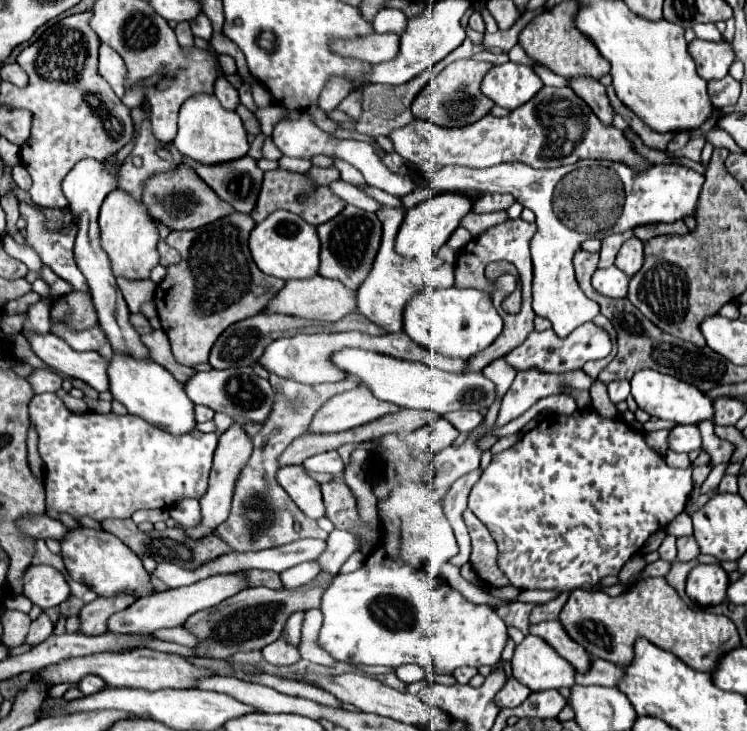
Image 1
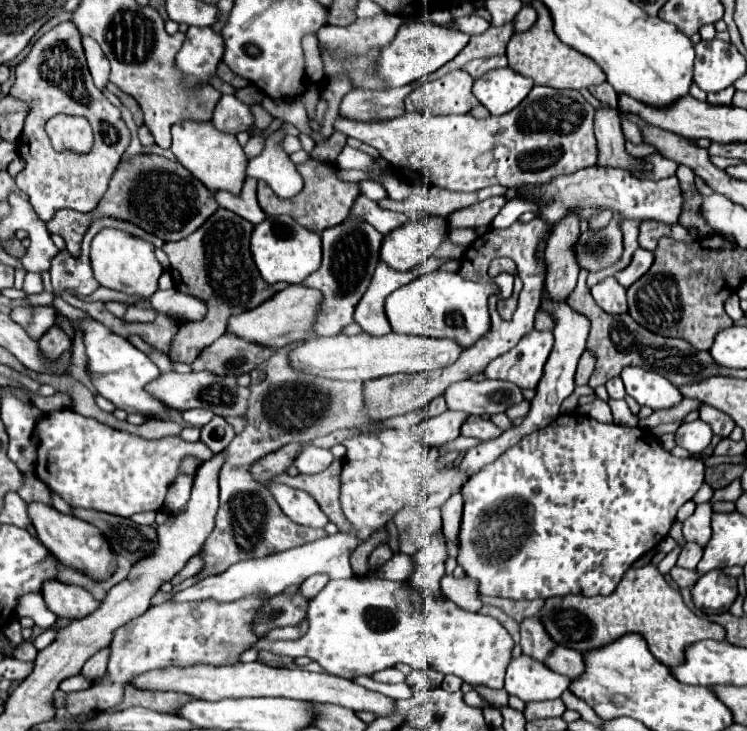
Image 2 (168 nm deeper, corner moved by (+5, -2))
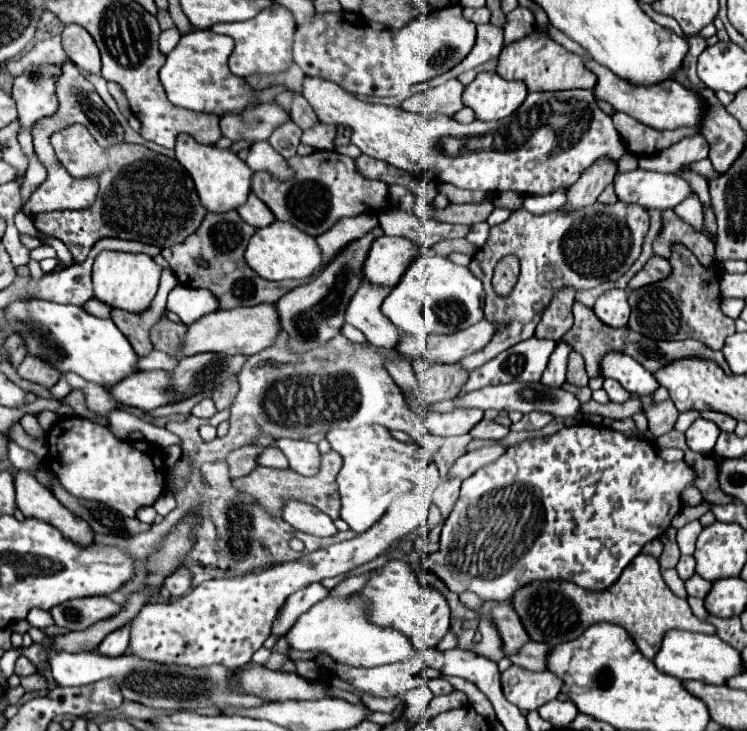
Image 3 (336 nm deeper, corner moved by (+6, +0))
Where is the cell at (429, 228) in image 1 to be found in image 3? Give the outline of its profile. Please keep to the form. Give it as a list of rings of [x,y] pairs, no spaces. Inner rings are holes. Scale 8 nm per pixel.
[[[379,236],[365,260],[365,280],[395,286],[409,264],[419,256],[419,246],[403,236]]]

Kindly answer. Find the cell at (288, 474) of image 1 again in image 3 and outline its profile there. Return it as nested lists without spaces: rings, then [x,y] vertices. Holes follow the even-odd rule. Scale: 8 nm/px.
[[[289,498],[281,510],[281,516],[295,528],[295,530],[301,530],[301,532],[307,532],[307,534],[313,534],[313,536],[333,536],[337,532],[333,520],[321,512],[319,508],[307,504],[307,502],[301,502],[301,500],[295,500],[295,498]]]

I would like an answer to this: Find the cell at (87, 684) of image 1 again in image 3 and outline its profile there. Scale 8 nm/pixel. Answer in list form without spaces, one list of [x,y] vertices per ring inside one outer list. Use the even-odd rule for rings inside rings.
[[[123,626],[121,630],[115,630],[105,638],[99,644],[97,652],[101,652],[103,656],[123,656],[127,650],[127,642],[129,642],[129,626]]]

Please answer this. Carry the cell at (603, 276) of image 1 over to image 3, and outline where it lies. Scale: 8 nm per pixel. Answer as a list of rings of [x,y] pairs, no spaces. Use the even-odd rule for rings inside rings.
[[[611,288],[611,290],[603,292],[597,298],[593,310],[601,322],[605,322],[613,328],[625,326],[629,320],[629,312],[631,312],[629,304],[627,304],[627,294],[625,294],[625,290],[619,290],[619,288]]]

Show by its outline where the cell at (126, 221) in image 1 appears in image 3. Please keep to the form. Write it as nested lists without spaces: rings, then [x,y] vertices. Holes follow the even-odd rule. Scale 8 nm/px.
[[[103,250],[93,262],[93,290],[101,302],[127,312],[143,312],[149,308],[159,288],[161,266],[147,254]]]

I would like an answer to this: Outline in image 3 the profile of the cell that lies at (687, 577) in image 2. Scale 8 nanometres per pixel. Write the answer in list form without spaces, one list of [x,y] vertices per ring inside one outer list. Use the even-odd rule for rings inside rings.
[[[693,574],[689,580],[685,580],[685,590],[689,596],[697,596],[697,598],[705,598],[705,594],[709,592],[711,582],[707,582],[705,578]]]

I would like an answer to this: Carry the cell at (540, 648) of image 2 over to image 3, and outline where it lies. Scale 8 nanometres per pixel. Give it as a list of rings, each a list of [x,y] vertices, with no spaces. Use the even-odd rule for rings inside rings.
[[[505,602],[497,608],[493,608],[491,618],[497,624],[497,628],[501,630],[501,638],[503,638],[503,644],[505,644],[505,654],[517,654],[529,642],[529,634],[525,630],[519,614],[513,612],[511,604]]]

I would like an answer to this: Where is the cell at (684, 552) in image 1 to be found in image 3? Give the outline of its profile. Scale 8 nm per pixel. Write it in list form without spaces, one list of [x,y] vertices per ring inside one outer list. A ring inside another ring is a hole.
[[[681,556],[677,562],[677,572],[681,580],[687,580],[695,572],[695,558],[693,556]]]

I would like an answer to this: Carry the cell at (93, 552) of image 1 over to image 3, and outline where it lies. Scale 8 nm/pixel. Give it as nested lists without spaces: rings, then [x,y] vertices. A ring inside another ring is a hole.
[[[17,472],[15,476],[15,490],[17,490],[17,508],[23,512],[25,518],[37,518],[51,526],[55,526],[65,538],[77,542],[79,546],[89,546],[95,540],[95,532],[83,520],[71,514],[51,490],[41,486],[37,478],[29,472]]]

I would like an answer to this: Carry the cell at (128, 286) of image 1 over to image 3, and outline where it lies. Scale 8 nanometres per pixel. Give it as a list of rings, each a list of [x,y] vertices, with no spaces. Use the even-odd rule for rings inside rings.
[[[91,298],[91,300],[87,300],[83,308],[85,308],[89,314],[97,316],[97,318],[109,318],[109,316],[111,316],[111,310],[113,310],[109,304],[105,304],[105,302],[97,300],[97,298]]]

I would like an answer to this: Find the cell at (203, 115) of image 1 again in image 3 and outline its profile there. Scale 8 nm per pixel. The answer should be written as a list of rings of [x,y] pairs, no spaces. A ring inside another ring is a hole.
[[[181,134],[181,136],[177,136],[177,142],[175,142],[175,158],[191,174],[197,194],[201,198],[201,204],[209,212],[235,210],[247,200],[247,194],[251,192],[249,180],[251,180],[253,172],[233,150],[229,150],[229,148],[223,150],[213,144],[199,144],[191,136]]]

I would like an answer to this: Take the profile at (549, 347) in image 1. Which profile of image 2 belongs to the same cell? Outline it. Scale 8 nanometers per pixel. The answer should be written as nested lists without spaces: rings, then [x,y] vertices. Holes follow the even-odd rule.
[[[530,332],[510,352],[492,360],[484,376],[488,380],[508,380],[518,388],[536,388],[542,378],[544,364],[553,348],[551,332]]]

